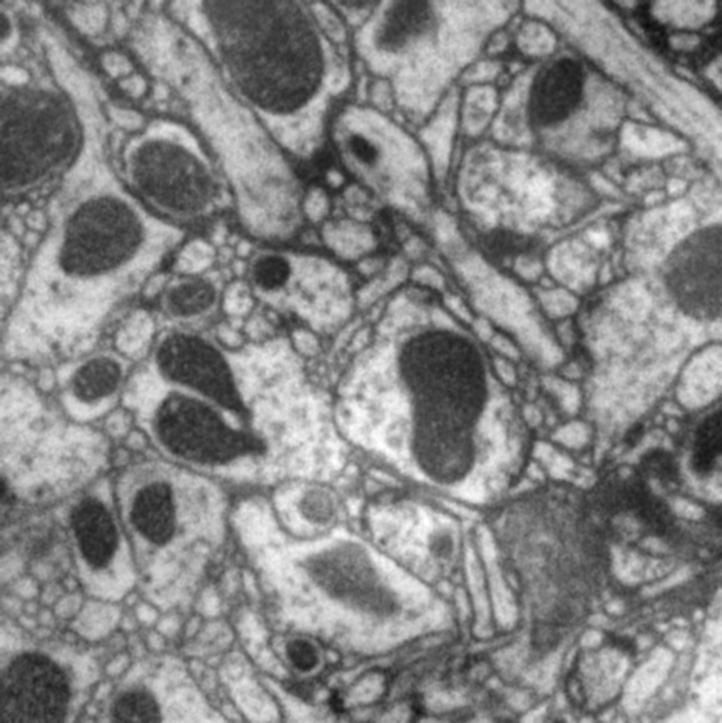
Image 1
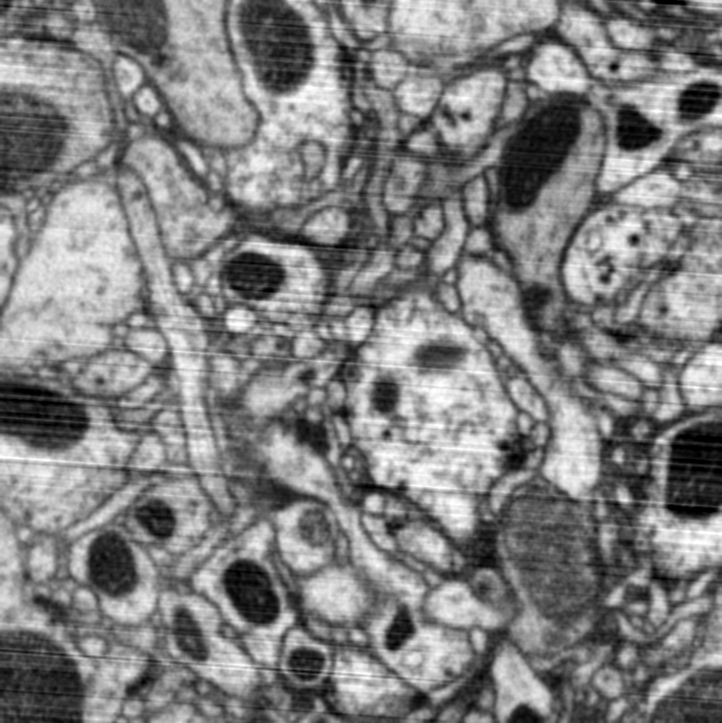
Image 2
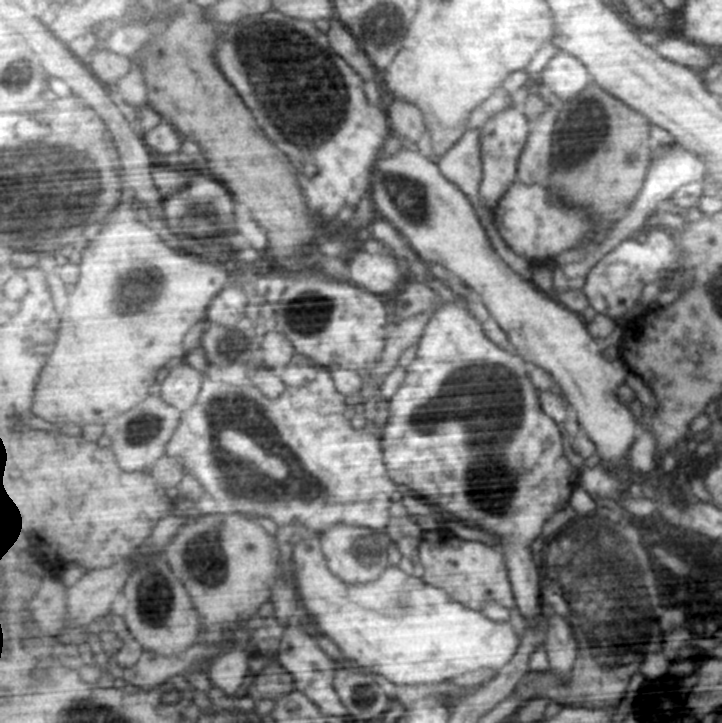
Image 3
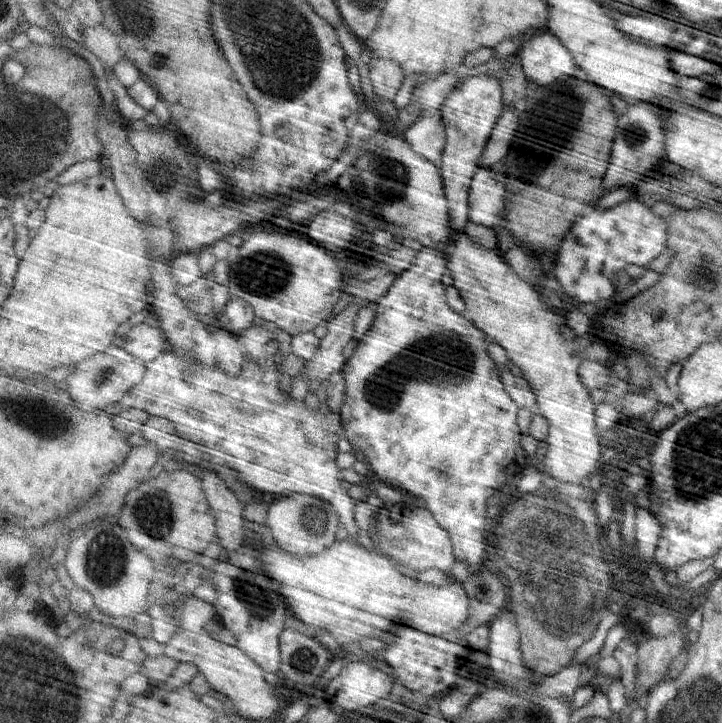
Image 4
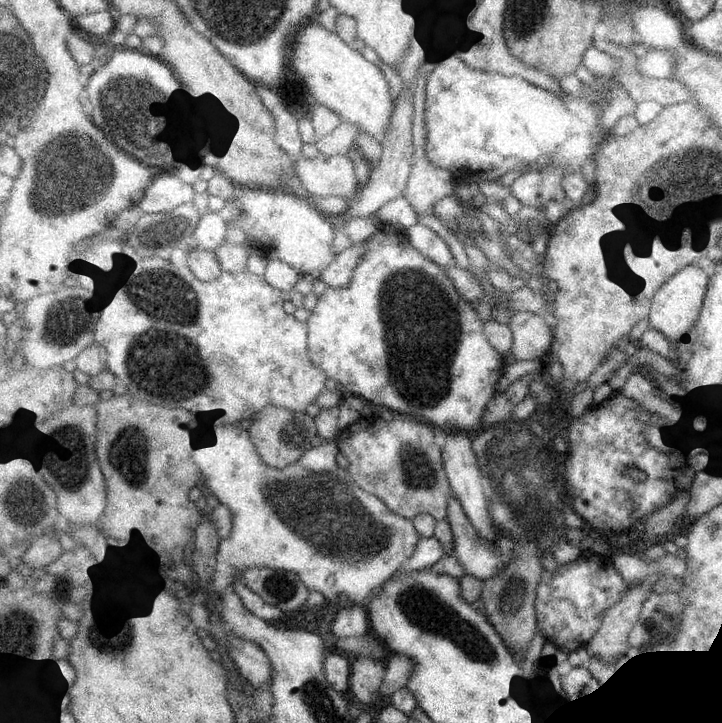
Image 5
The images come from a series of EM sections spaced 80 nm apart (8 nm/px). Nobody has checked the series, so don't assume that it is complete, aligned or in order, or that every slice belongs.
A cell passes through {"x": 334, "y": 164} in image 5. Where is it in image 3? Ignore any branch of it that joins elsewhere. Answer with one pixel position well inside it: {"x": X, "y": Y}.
{"x": 379, "y": 273}

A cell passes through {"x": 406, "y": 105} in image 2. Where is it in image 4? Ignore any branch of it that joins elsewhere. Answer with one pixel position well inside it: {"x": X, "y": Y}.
{"x": 431, "y": 95}

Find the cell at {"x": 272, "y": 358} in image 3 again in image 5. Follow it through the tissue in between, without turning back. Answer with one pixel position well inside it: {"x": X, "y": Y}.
{"x": 211, "y": 234}

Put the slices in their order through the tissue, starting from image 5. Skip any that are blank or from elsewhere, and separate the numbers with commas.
5, 1, 3, 4, 2

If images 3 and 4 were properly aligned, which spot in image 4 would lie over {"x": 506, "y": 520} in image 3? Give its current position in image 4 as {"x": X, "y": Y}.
{"x": 456, "y": 490}

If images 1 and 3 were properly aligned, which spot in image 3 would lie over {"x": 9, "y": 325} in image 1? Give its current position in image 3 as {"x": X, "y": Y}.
{"x": 50, "y": 381}

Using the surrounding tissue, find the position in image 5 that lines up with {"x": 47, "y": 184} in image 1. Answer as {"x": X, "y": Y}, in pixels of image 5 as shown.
{"x": 16, "y": 126}

